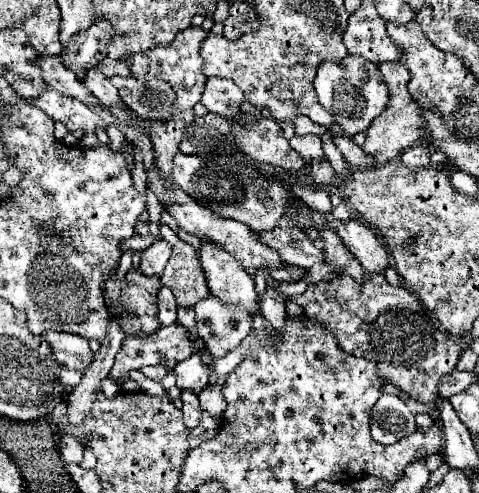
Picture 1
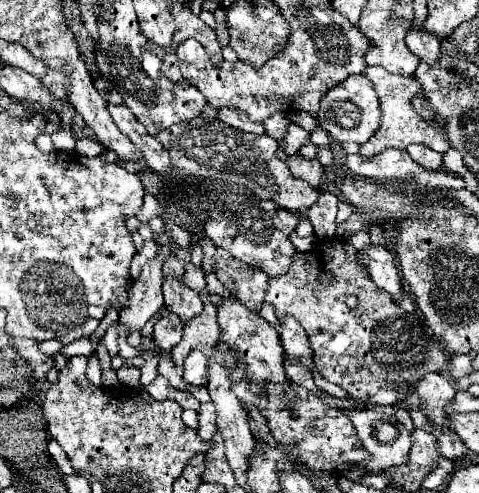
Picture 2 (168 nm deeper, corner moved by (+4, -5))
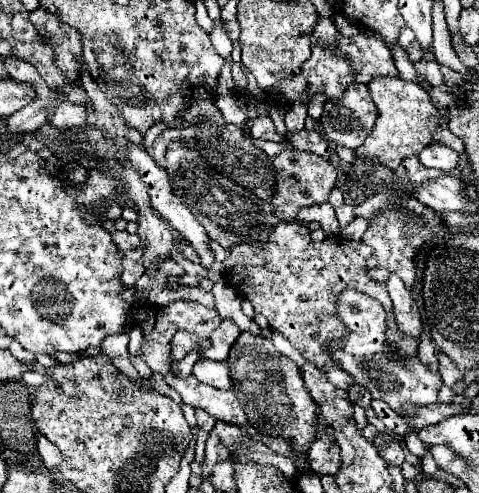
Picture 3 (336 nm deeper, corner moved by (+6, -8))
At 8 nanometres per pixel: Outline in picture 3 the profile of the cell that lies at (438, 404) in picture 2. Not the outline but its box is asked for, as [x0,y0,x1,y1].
[326,288,442,412]

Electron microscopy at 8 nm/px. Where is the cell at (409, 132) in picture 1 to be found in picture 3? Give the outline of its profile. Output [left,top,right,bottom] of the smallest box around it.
[356,76,440,168]

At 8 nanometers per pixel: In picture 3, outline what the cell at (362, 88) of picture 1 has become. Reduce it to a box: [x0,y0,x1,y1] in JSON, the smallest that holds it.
[320,84,378,150]

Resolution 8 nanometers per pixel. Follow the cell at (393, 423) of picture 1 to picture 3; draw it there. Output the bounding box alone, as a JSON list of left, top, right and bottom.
[374,438,404,466]

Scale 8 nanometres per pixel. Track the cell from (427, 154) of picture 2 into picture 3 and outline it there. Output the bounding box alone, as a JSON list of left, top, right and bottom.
[418,144,460,172]

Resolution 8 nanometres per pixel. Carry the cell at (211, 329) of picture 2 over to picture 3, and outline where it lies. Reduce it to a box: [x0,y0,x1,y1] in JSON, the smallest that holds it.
[202,318,242,360]

